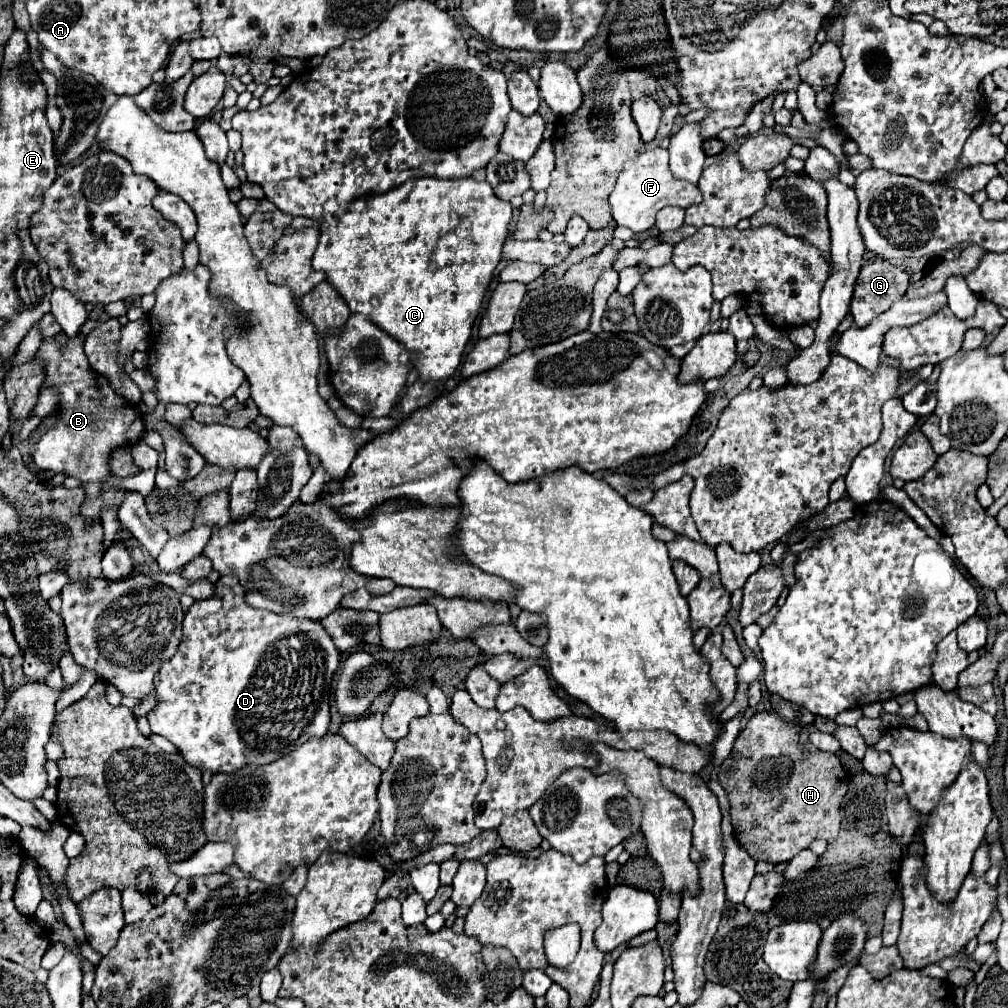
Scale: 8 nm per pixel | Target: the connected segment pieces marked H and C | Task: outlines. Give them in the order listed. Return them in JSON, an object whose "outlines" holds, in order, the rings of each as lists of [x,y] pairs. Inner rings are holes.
{"outlines":[[[[755,713],[747,727],[735,739],[731,755],[723,761],[717,775],[729,799],[729,817],[739,845],[755,859],[767,863],[787,863],[815,839],[835,839],[841,825],[839,803],[847,793],[849,777],[837,755],[825,753],[809,743],[809,731],[803,725],[783,721],[775,713]]],[[[437,177],[409,179],[407,183],[403,183],[397,189],[387,191],[385,195],[375,195],[375,199],[373,197],[371,199],[357,199],[349,205],[347,213],[341,215],[341,219],[331,219],[327,215],[325,223],[319,225],[321,237],[319,237],[319,245],[315,249],[315,255],[313,255],[313,269],[323,271],[327,275],[327,283],[331,283],[331,287],[335,287],[339,297],[349,305],[351,313],[363,313],[371,323],[375,323],[379,329],[383,329],[395,341],[405,345],[405,349],[413,355],[411,363],[419,373],[419,381],[441,385],[443,381],[453,377],[453,373],[457,371],[457,367],[461,363],[461,355],[463,355],[463,349],[471,337],[471,327],[473,327],[473,323],[479,315],[479,309],[483,305],[485,291],[489,289],[493,271],[501,261],[501,249],[503,249],[503,243],[507,239],[507,233],[509,233],[509,223],[511,223],[511,203],[497,199],[487,181],[479,183],[473,177],[453,179],[453,181],[441,181]]]]}

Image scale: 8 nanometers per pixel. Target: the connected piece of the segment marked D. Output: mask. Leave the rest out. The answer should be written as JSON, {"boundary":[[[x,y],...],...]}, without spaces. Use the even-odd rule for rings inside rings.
{"boundary":[[[231,575],[231,577],[221,577],[217,583],[217,595],[213,595],[213,599],[203,599],[203,601],[195,601],[191,605],[191,609],[187,611],[185,619],[183,619],[183,639],[179,643],[179,649],[175,653],[175,657],[171,657],[169,661],[163,663],[159,675],[159,687],[155,689],[157,693],[157,707],[153,707],[153,711],[147,715],[151,731],[169,739],[179,755],[185,759],[185,763],[189,763],[191,767],[195,767],[199,773],[209,771],[209,773],[233,773],[239,771],[243,765],[255,765],[255,767],[263,767],[269,765],[277,759],[281,759],[283,755],[287,755],[289,751],[293,751],[297,745],[305,743],[311,737],[323,737],[327,733],[329,727],[329,687],[331,687],[331,677],[339,667],[339,659],[341,653],[337,651],[337,647],[333,645],[331,637],[327,635],[327,631],[311,619],[295,619],[291,615],[277,615],[265,609],[255,609],[249,607],[243,599],[243,587],[239,585],[239,581]]]}

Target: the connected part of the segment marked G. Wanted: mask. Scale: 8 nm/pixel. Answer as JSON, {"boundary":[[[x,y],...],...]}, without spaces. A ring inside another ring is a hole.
{"boundary":[[[867,259],[855,283],[851,313],[857,327],[869,325],[877,315],[885,313],[899,301],[909,285],[909,273],[885,259]]]}

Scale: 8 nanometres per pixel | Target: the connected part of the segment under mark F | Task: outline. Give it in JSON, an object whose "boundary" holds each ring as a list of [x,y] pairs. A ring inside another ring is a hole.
{"boundary":[[[663,147],[645,151],[635,161],[625,163],[625,167],[617,179],[617,185],[609,197],[611,215],[617,221],[617,225],[629,227],[635,233],[651,229],[655,225],[657,211],[667,205],[685,209],[689,205],[695,205],[701,201],[703,201],[703,197],[697,187],[673,177],[673,173],[669,171],[669,151]]]}

